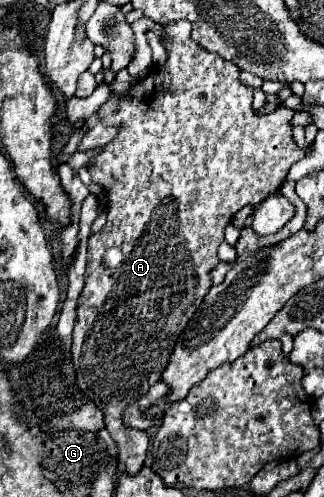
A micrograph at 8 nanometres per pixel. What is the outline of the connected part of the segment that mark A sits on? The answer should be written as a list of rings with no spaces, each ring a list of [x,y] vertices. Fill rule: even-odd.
[[[186,20],[166,24],[164,32],[166,32],[166,38],[162,40],[162,44],[168,50],[166,64],[158,72],[152,72],[144,80],[138,80],[136,88],[132,88],[126,96],[112,96],[98,112],[100,118],[102,118],[102,124],[120,124],[122,130],[110,144],[106,144],[104,152],[94,158],[94,166],[90,168],[92,180],[102,184],[104,190],[106,190],[106,196],[108,196],[108,222],[106,222],[102,232],[92,234],[90,240],[88,240],[86,284],[84,284],[84,290],[82,290],[80,298],[78,298],[78,320],[76,320],[74,338],[72,338],[72,362],[74,362],[74,368],[76,368],[78,386],[106,414],[106,418],[104,418],[106,430],[116,440],[120,466],[128,474],[138,474],[140,468],[144,466],[146,450],[148,450],[148,436],[142,430],[134,430],[134,428],[128,428],[128,426],[122,424],[124,406],[136,402],[136,398],[142,398],[148,392],[148,388],[160,380],[160,374],[164,372],[164,366],[168,364],[168,358],[170,358],[170,354],[174,350],[174,344],[178,342],[178,338],[180,338],[182,330],[186,328],[188,320],[198,310],[198,306],[202,304],[206,292],[212,286],[210,272],[220,262],[218,256],[216,256],[216,250],[224,242],[224,228],[230,224],[232,216],[240,208],[244,208],[246,204],[256,206],[264,198],[268,198],[268,194],[274,194],[282,186],[282,182],[284,182],[288,170],[292,168],[292,164],[304,158],[304,150],[300,150],[296,146],[294,138],[292,138],[292,124],[290,124],[292,114],[294,114],[292,110],[286,110],[286,106],[278,106],[272,114],[256,116],[254,110],[252,110],[252,88],[240,84],[240,80],[238,80],[240,68],[236,64],[232,64],[232,62],[220,58],[218,54],[204,50],[200,44],[196,44],[190,38],[190,22],[186,22]]]

